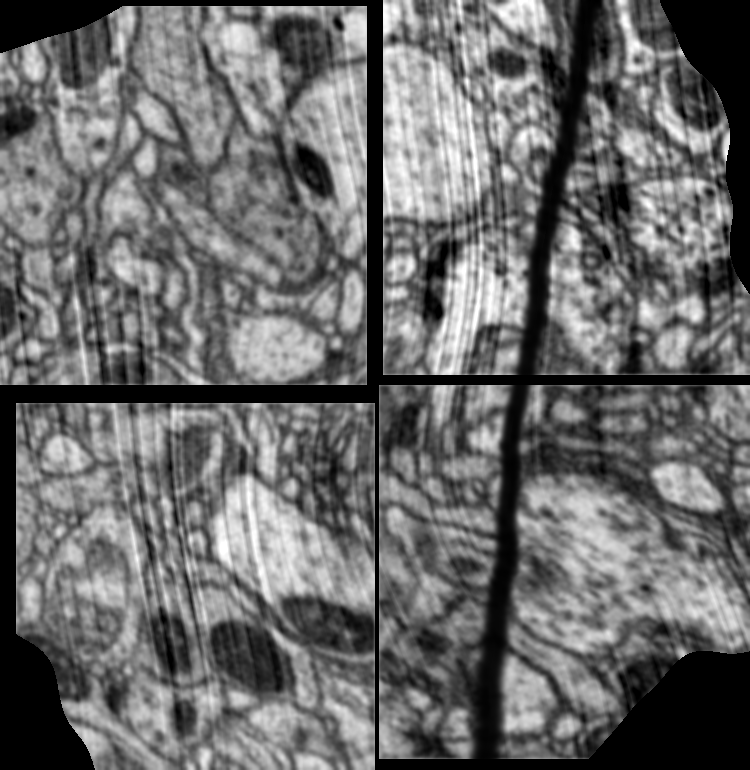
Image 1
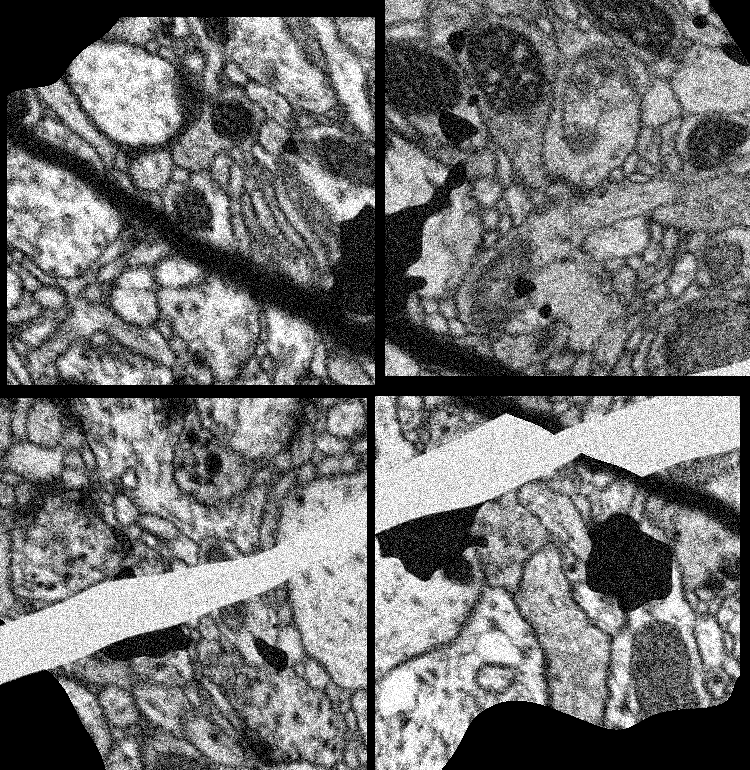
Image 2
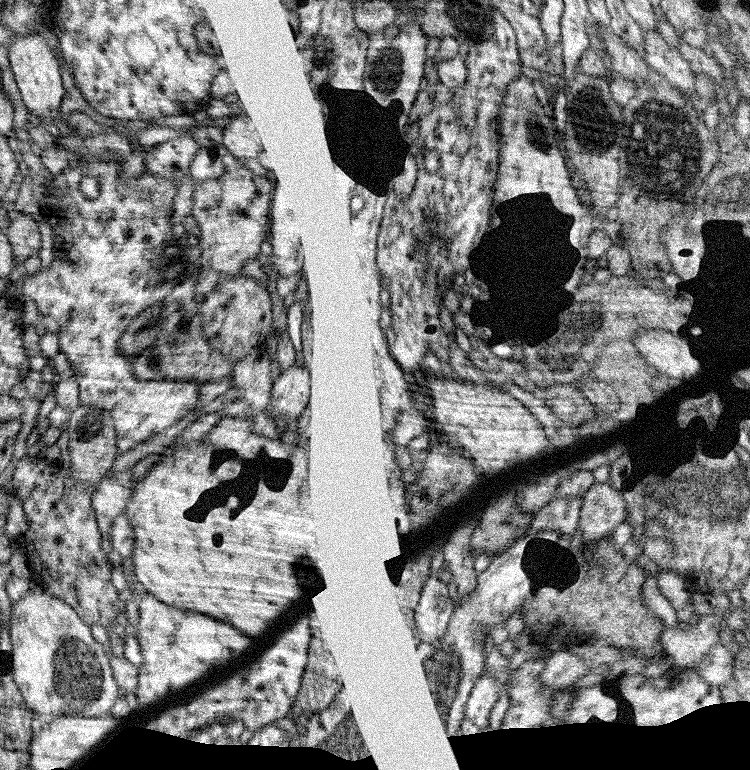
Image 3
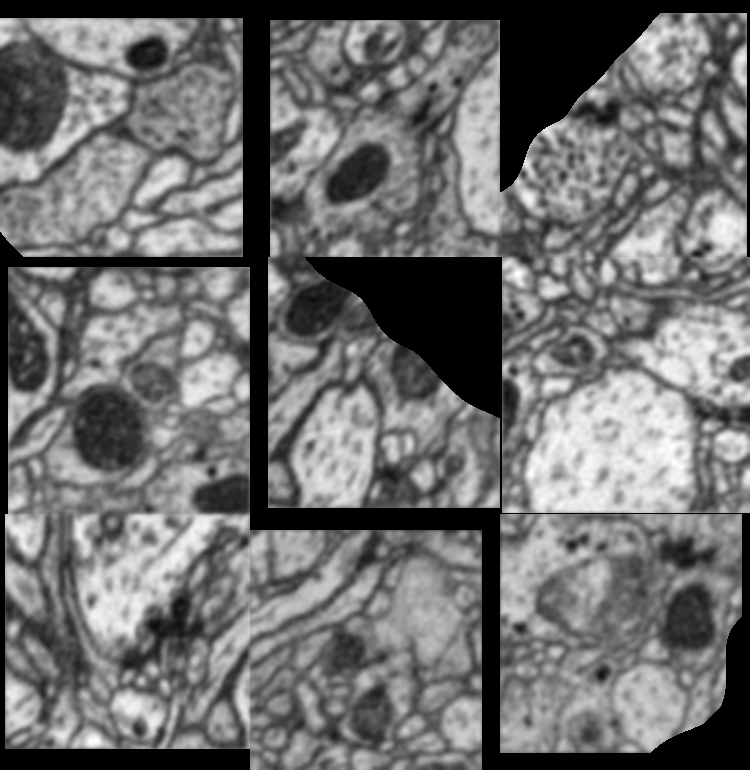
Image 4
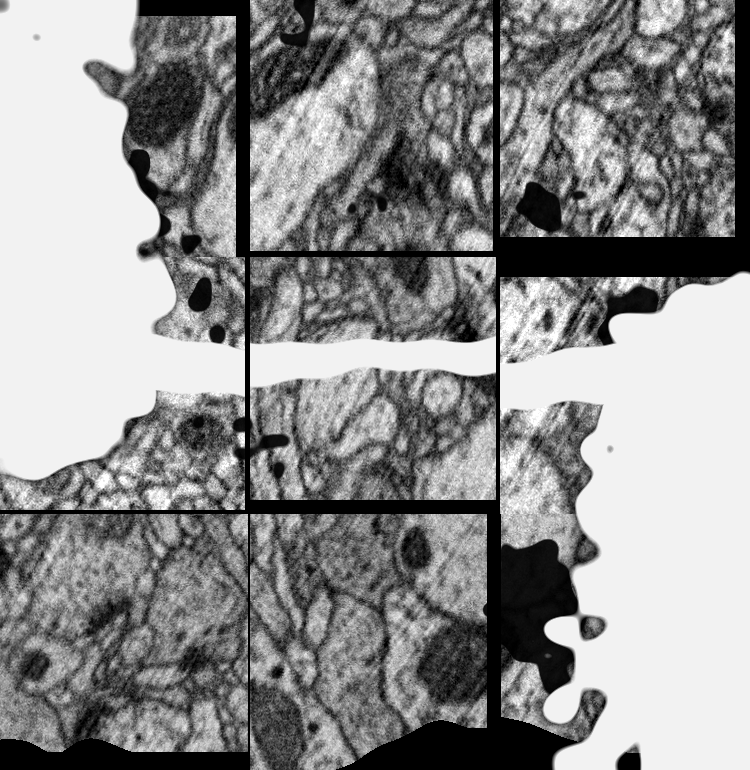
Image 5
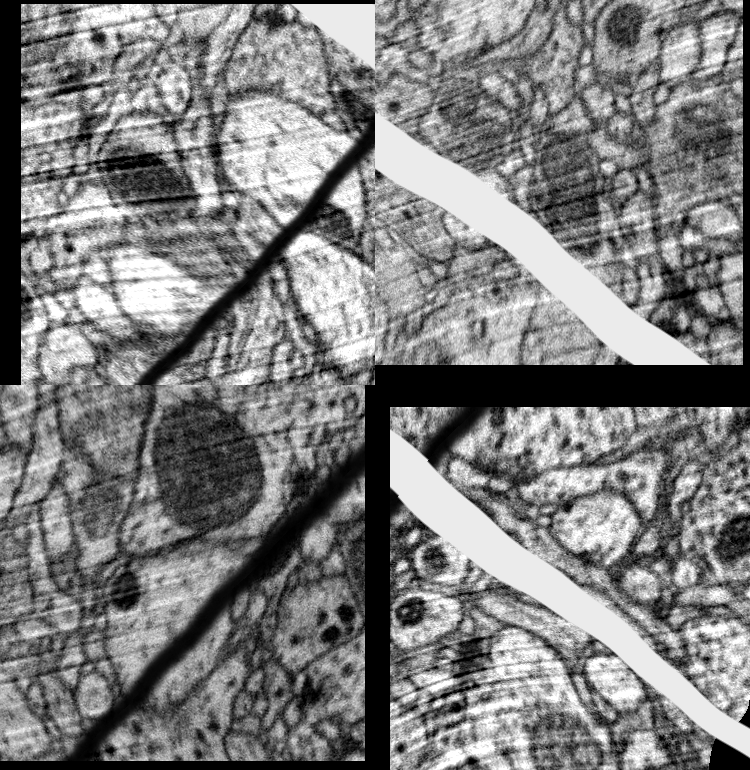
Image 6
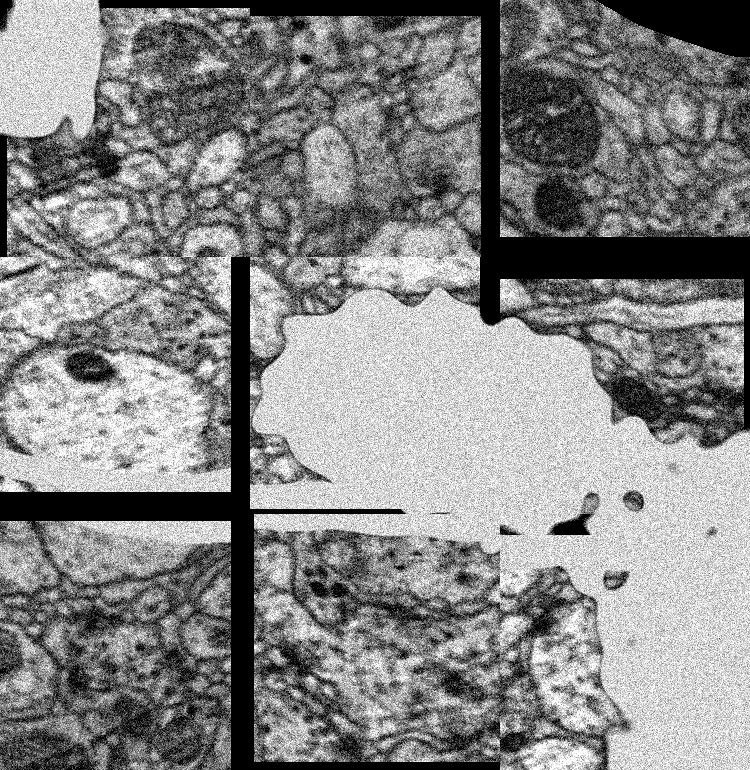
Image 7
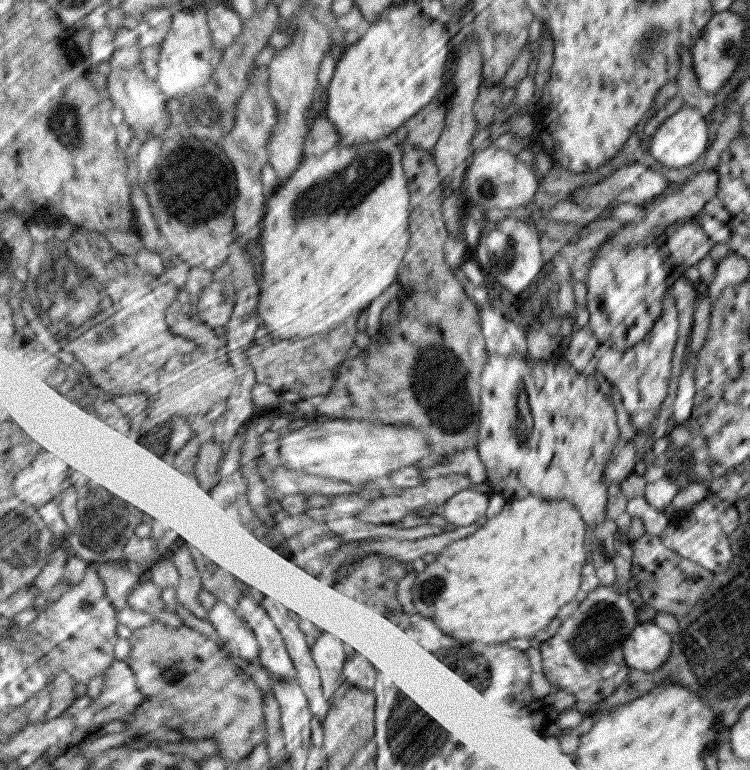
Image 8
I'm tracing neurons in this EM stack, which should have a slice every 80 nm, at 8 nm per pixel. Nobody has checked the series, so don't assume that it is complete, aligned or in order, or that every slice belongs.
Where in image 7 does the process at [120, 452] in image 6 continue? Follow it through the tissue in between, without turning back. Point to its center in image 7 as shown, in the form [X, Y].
[39, 301]

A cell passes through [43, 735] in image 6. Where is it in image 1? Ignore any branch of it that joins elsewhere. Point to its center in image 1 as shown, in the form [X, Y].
[272, 348]

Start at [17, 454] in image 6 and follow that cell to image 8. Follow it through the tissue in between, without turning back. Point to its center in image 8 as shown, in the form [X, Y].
[273, 654]

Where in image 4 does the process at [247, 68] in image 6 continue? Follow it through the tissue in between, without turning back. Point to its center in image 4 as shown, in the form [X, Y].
[450, 241]

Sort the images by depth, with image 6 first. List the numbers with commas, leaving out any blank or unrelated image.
6, 8, 4, 5, 1, 2, 3, 7

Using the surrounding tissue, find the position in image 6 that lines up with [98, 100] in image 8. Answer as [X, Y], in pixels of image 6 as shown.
[43, 210]

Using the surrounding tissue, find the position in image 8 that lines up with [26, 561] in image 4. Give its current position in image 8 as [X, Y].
[657, 164]

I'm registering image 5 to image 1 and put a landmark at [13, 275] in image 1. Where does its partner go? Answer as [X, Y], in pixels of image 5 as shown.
[146, 540]

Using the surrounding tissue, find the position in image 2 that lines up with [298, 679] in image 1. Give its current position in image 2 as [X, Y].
[355, 90]

